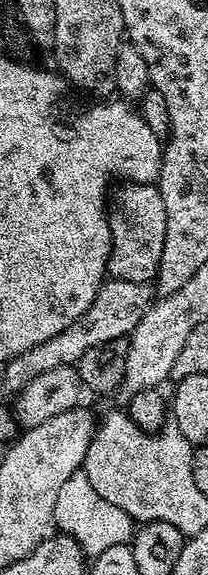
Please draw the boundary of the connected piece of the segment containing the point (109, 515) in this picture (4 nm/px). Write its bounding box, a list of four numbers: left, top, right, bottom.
[53,471,133,558]

